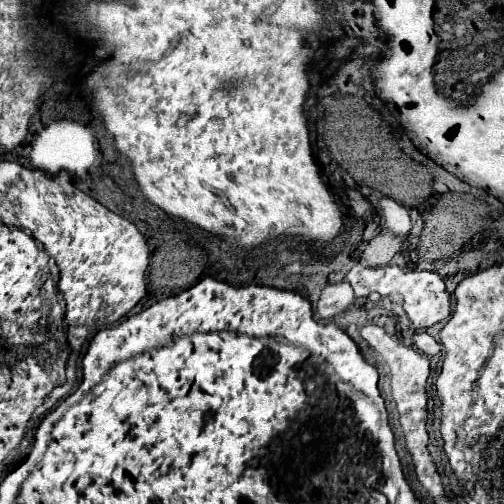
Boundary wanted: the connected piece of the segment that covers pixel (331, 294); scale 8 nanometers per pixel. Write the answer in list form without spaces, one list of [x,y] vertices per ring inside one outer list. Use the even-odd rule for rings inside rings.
[[[348,282],[326,286],[322,290],[322,294],[320,294],[320,300],[318,300],[318,306],[316,306],[316,314],[322,320],[330,322],[338,314],[344,314],[352,302],[354,302],[354,292],[352,292],[352,286]]]

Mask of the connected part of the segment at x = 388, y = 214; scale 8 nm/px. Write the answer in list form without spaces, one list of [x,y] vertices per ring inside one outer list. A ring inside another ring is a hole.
[[[382,198],[380,206],[384,210],[384,220],[386,220],[388,230],[392,234],[396,234],[396,236],[406,236],[410,232],[410,228],[412,228],[412,222],[410,222],[406,206],[398,204],[392,198]]]

